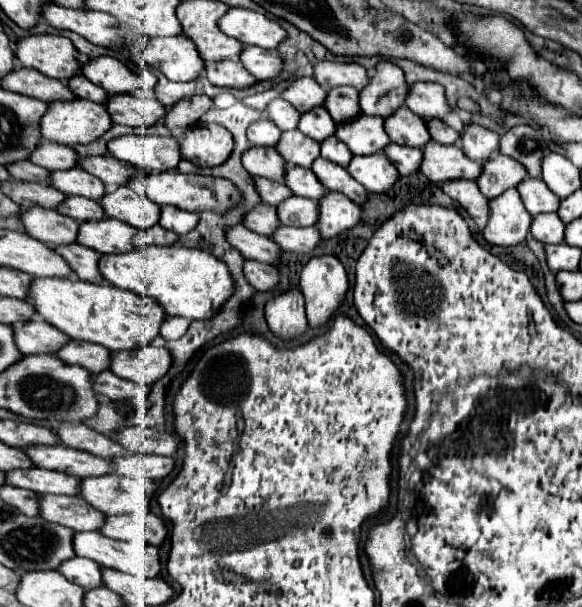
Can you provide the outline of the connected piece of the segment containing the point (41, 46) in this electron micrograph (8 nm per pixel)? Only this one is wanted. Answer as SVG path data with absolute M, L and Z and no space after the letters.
M28 35L16 41L16 59L46 77L66 81L80 71L76 49L70 39L62 35Z

